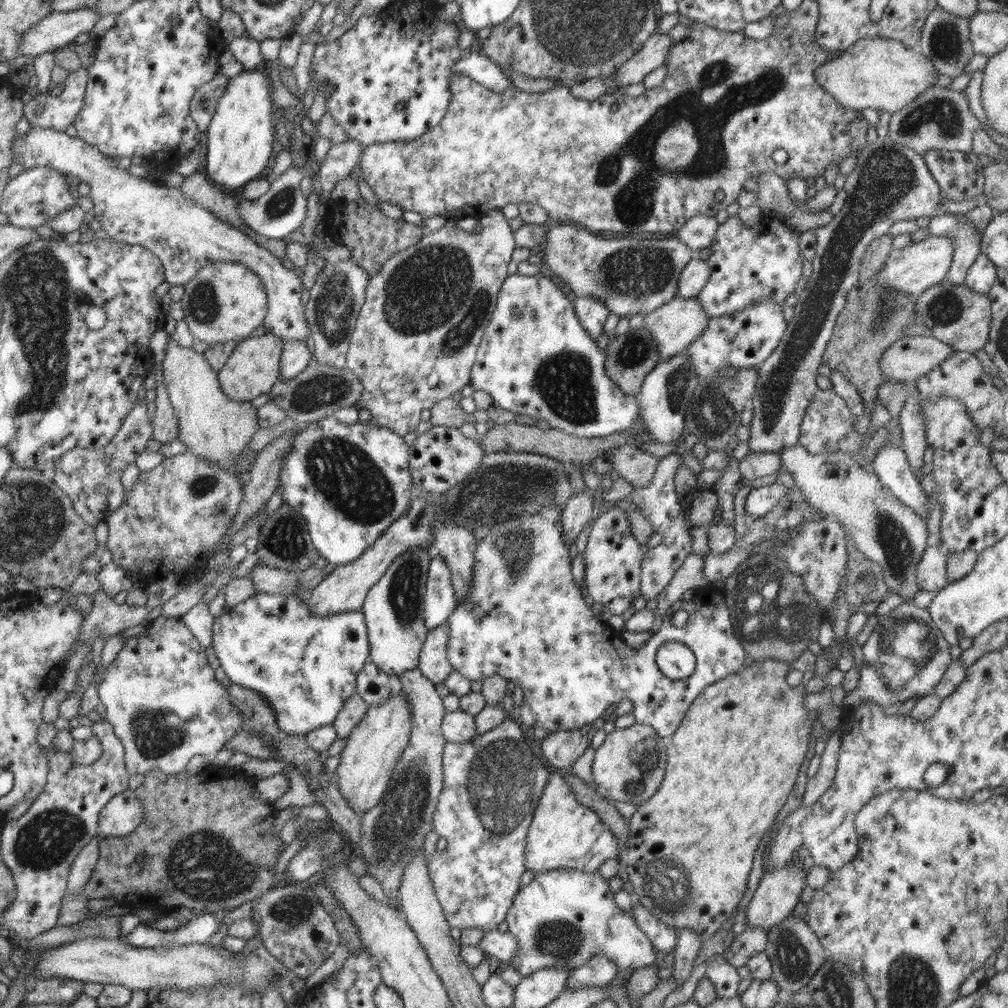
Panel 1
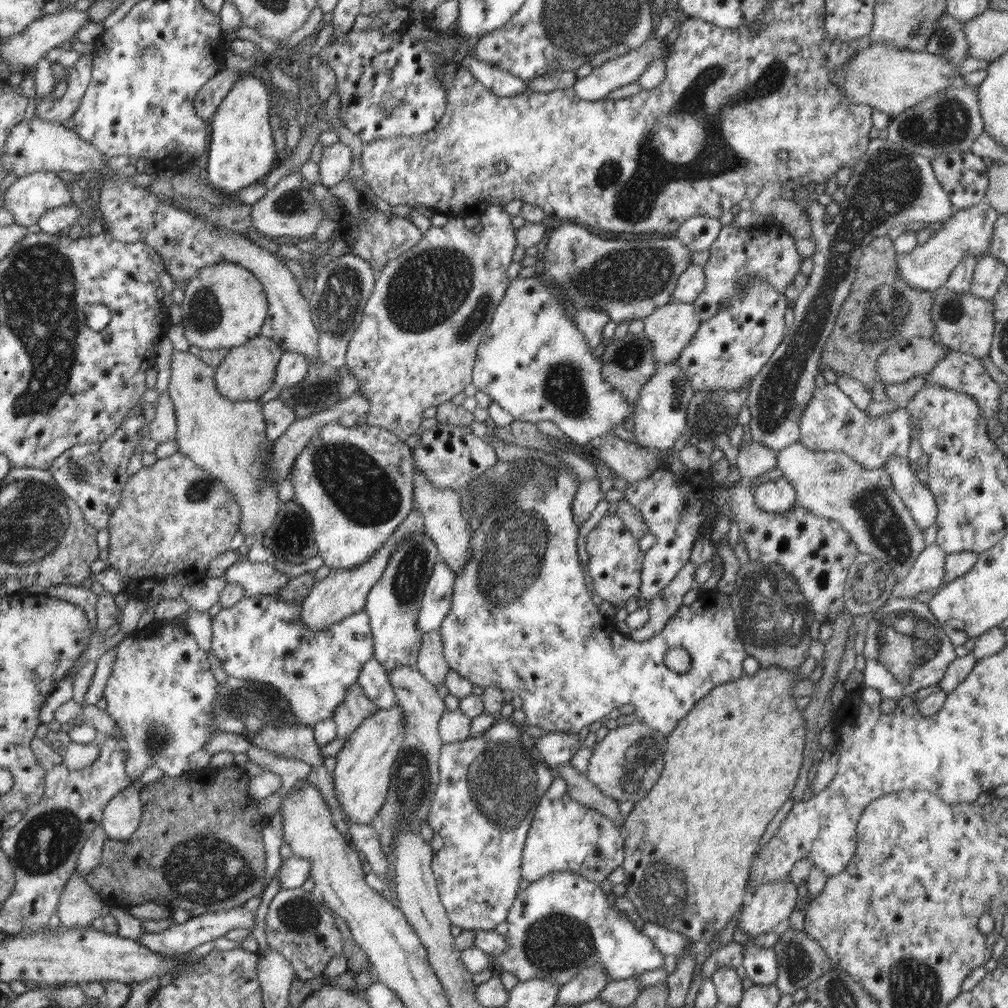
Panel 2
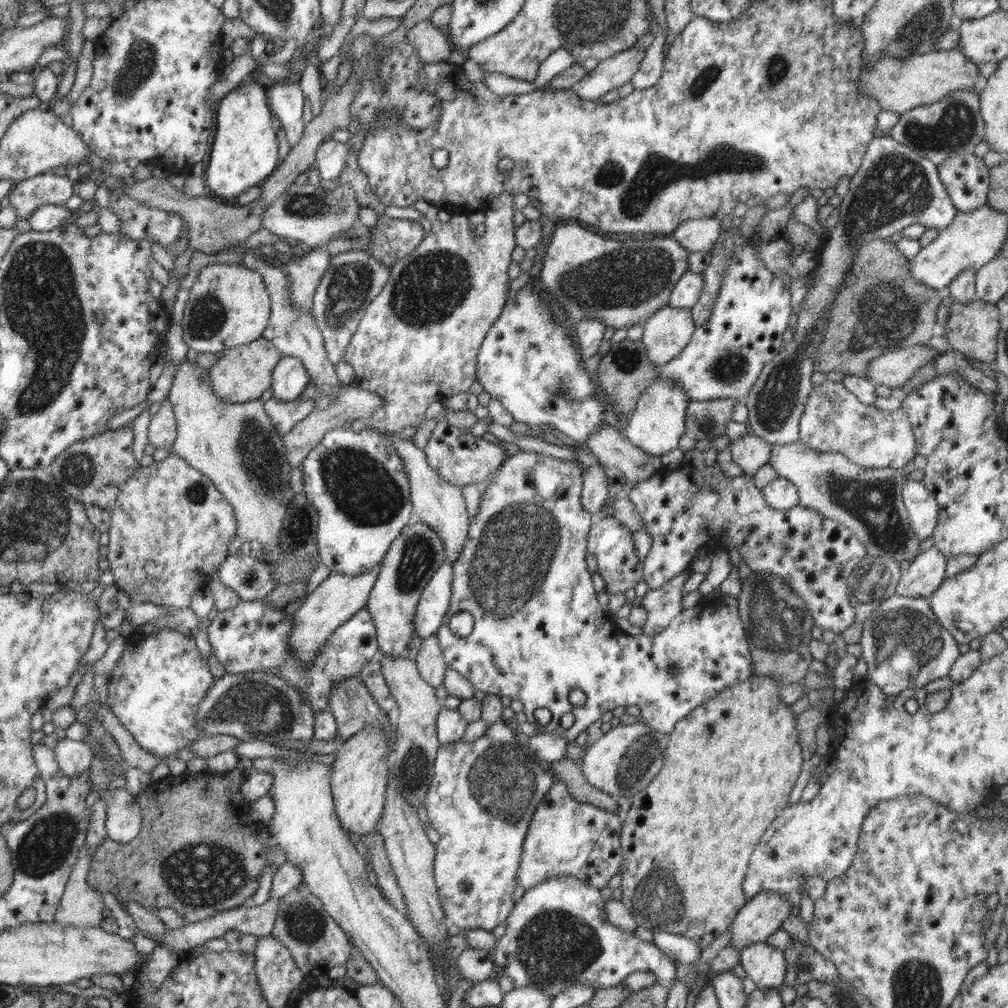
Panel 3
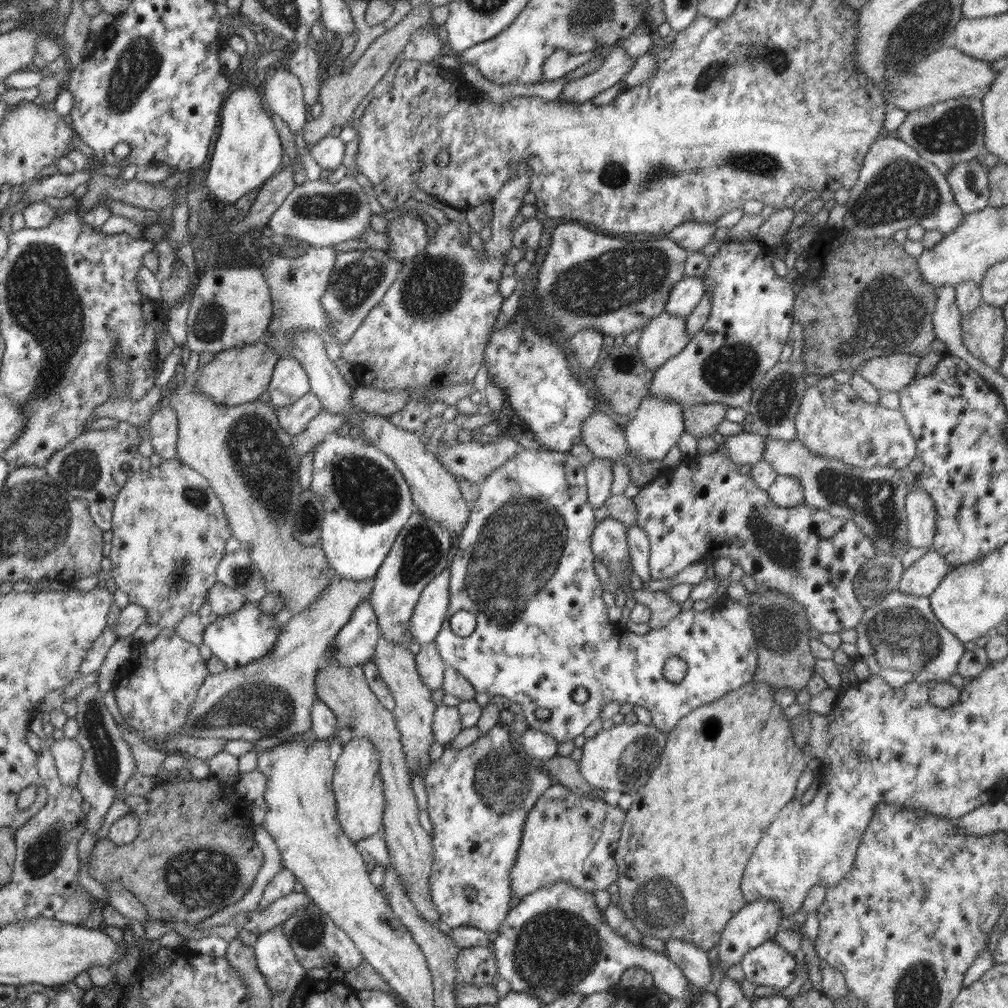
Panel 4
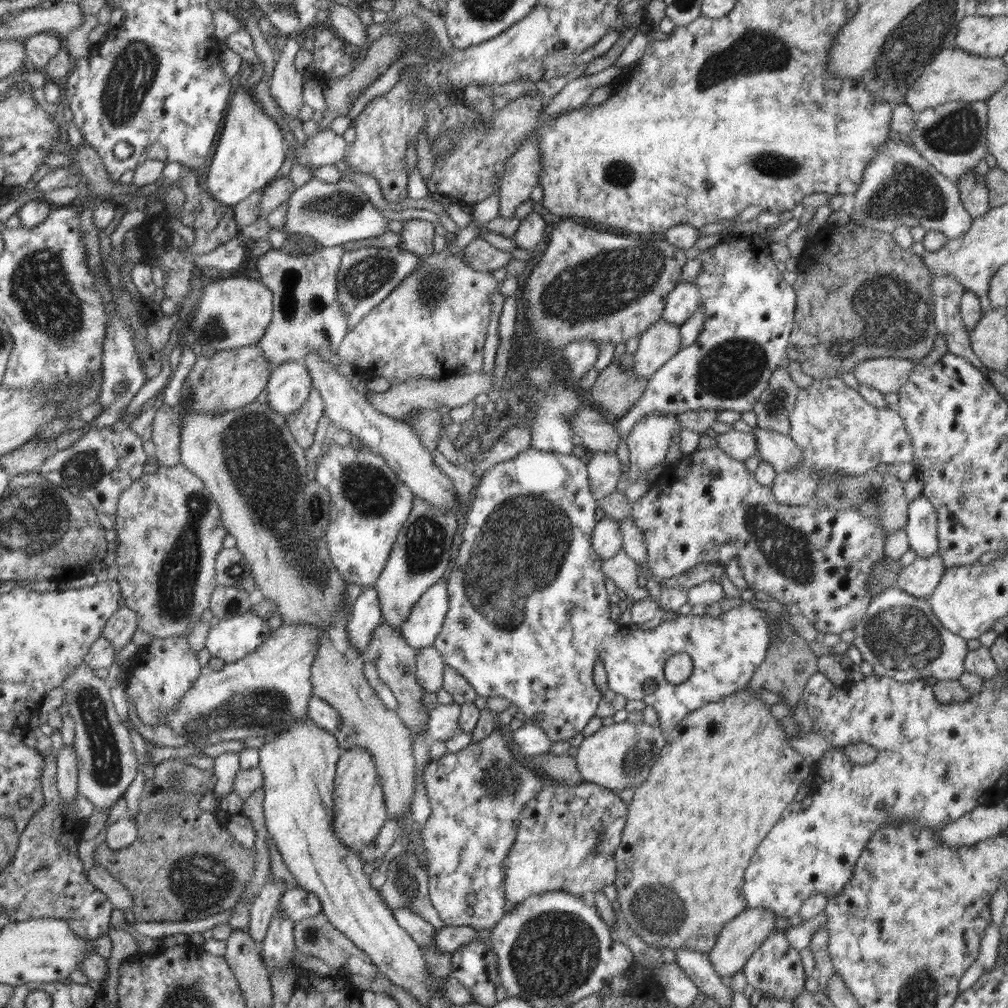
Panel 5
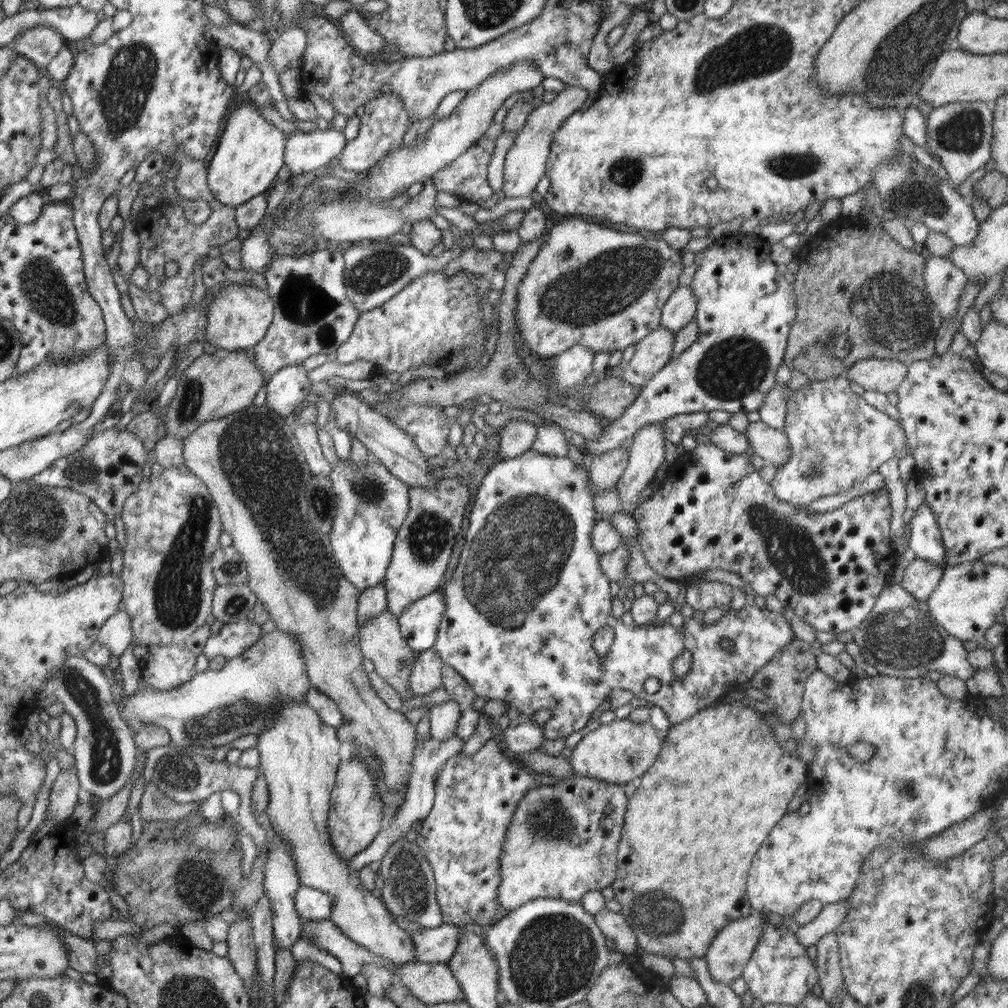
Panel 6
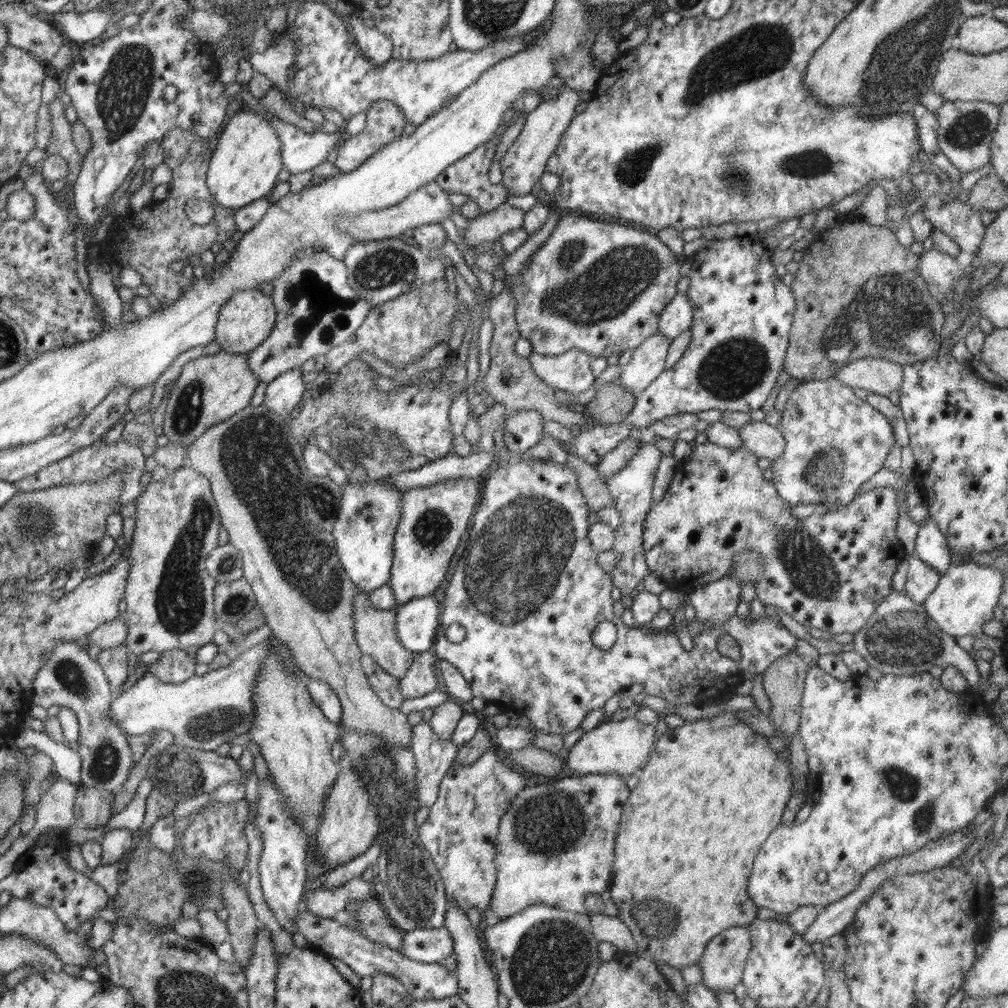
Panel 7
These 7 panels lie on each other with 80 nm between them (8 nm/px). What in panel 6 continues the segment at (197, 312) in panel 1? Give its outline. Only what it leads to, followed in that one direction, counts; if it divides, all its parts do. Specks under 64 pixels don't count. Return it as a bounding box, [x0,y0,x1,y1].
[204,283,273,350]

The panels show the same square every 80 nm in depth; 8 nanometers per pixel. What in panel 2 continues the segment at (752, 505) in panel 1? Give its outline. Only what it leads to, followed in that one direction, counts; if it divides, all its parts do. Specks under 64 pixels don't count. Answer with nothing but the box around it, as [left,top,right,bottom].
[755,479,797,513]

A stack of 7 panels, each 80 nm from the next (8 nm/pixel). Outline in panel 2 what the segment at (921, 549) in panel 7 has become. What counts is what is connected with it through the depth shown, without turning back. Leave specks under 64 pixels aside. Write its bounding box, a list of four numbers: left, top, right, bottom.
[883,456,937,531]

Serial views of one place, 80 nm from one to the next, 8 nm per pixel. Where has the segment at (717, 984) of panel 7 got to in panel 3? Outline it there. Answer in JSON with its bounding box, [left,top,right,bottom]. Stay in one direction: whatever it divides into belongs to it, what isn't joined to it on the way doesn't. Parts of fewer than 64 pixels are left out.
[729,891,791,955]

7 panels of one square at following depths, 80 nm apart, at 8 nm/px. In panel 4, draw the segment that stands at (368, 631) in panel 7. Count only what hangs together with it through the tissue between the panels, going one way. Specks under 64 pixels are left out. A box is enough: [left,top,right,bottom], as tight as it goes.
[371,636,436,777]

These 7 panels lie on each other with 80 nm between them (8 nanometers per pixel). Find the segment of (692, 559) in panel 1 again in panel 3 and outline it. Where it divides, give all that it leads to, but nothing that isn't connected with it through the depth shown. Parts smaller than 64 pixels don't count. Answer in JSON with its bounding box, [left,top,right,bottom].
[641,571,689,636]

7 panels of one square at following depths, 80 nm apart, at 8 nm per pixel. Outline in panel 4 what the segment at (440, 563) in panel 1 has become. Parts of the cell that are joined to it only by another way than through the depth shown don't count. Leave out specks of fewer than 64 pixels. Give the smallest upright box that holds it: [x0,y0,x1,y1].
[410,567,449,645]

